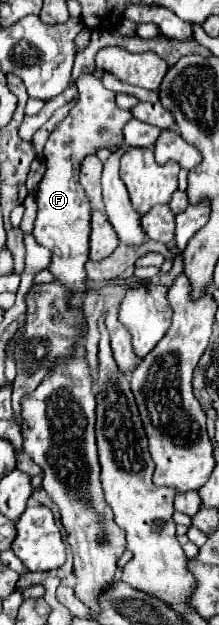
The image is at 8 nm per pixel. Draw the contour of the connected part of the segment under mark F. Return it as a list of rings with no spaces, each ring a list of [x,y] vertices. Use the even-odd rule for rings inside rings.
[[[82,74],[76,80],[78,102],[68,116],[50,134],[43,150],[46,171],[38,185],[38,218],[34,224],[34,238],[40,246],[50,248],[50,272],[72,290],[72,304],[82,306],[84,294],[84,264],[88,262],[89,236],[92,210],[84,190],[80,188],[79,171],[82,161],[98,148],[118,150],[124,144],[122,128],[132,120],[132,112],[118,108],[114,92],[106,90],[92,74]]]

